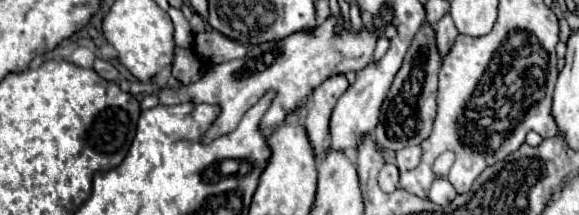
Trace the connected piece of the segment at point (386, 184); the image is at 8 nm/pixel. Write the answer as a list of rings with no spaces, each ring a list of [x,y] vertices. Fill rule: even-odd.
[[[391,163],[383,165],[383,169],[379,173],[379,187],[387,193],[395,191],[399,187],[399,171],[395,165],[391,165]]]

